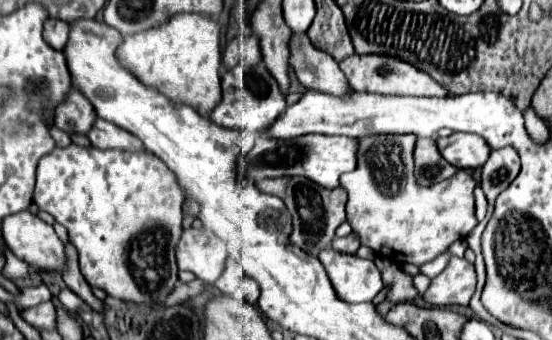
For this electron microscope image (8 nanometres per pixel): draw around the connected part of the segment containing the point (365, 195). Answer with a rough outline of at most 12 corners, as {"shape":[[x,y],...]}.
{"shape":[[416,135],[358,139],[344,173],[362,245],[422,265],[476,225],[476,181],[422,187]]}

